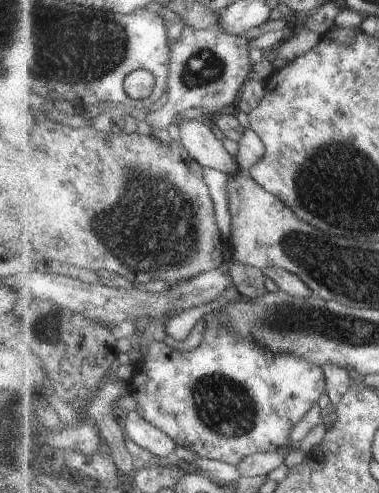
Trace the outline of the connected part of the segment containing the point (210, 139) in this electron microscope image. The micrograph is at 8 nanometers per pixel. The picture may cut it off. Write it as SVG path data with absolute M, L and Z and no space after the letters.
M182 117L176 125L180 129L179 142L204 168L218 169L230 176L241 171L238 158L227 152L211 120Z

